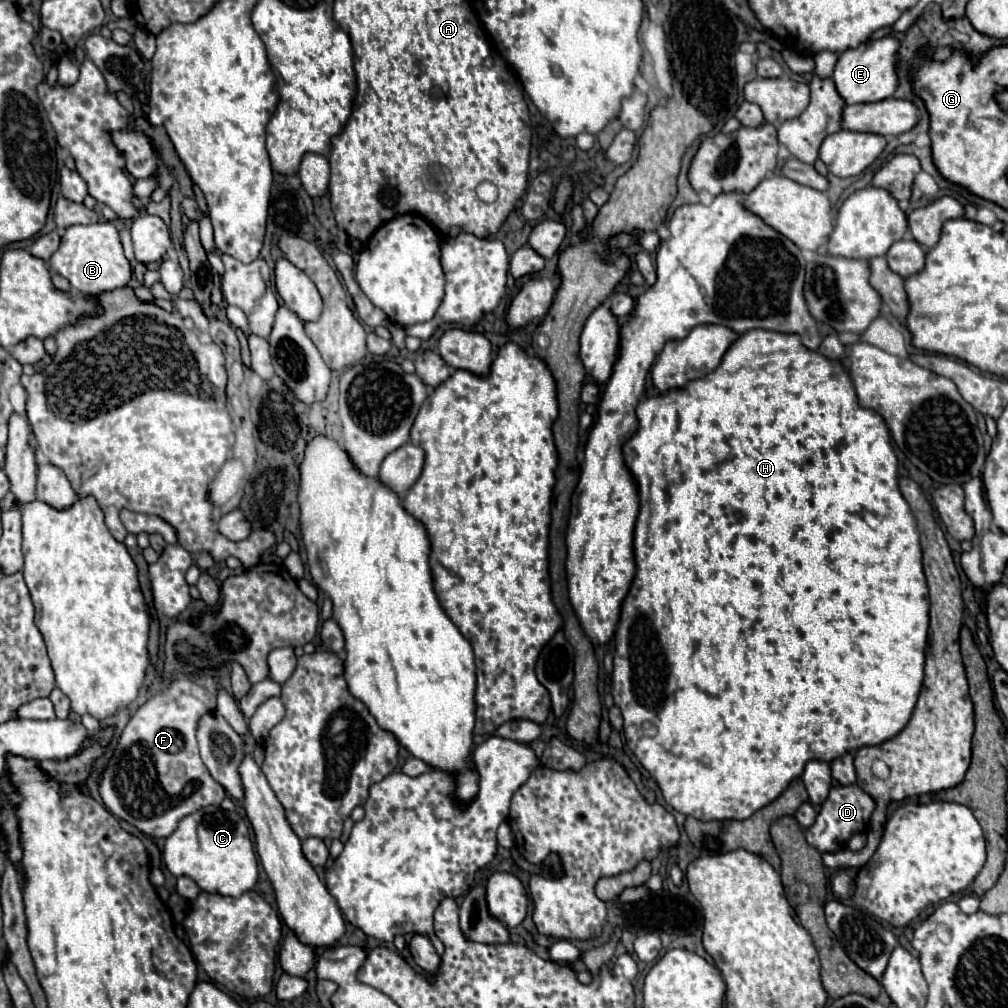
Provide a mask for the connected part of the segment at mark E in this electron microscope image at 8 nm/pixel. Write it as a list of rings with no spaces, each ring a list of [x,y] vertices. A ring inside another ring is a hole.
[[[884,36],[878,40],[868,40],[860,48],[846,50],[838,56],[838,64],[834,68],[832,80],[840,96],[846,100],[846,104],[878,102],[894,94],[894,90],[898,88],[898,74],[896,74],[896,64],[900,60],[898,50],[900,50],[900,40],[892,36]]]

